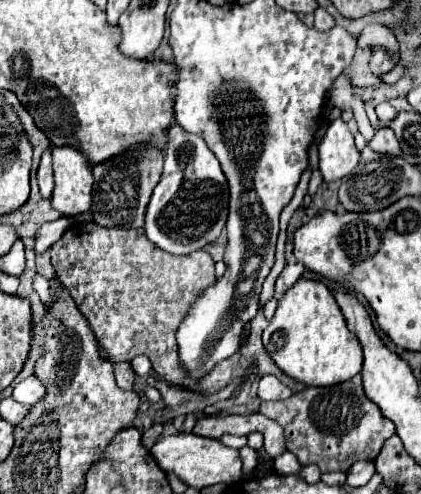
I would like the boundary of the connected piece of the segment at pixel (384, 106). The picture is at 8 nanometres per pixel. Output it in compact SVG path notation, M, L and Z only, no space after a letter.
M382 102L382 104L378 104L376 106L376 114L378 114L378 118L380 120L392 120L392 118L396 118L396 114L398 114L398 110L394 108L394 106L390 106L388 102Z

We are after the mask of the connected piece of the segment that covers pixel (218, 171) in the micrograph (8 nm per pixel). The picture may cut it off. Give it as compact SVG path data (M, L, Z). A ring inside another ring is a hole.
M174 124L168 130L162 178L156 184L146 208L144 232L148 240L164 252L176 256L202 250L204 246L212 244L224 230L228 218L228 198L230 188L226 176L216 156L208 150L206 142L200 136L190 134L182 126Z

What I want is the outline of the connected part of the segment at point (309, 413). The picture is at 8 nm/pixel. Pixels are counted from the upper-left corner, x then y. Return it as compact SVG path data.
M342 382L328 388L304 388L280 402L262 402L260 414L276 420L286 434L286 448L306 464L316 464L320 472L346 472L358 460L374 460L384 442L396 434L394 424L370 402L362 386Z

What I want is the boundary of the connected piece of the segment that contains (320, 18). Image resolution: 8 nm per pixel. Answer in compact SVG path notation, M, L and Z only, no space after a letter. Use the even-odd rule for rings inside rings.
M318 6L314 18L316 18L314 28L318 28L318 30L330 30L330 28L334 26L334 18L332 18L332 16L322 8L322 6Z

